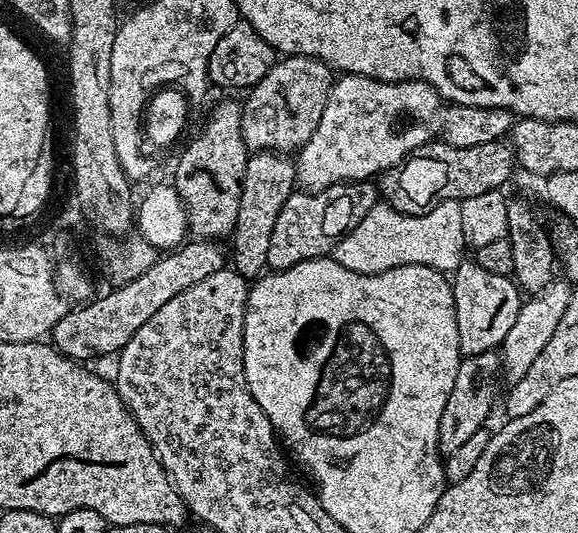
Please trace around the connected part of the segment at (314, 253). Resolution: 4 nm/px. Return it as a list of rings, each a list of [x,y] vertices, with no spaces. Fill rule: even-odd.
[[[373,181],[340,183],[331,185],[322,191],[294,190],[283,209],[279,209],[279,218],[275,220],[275,229],[271,233],[271,245],[267,249],[267,268],[270,272],[286,271],[299,261],[324,259],[332,256],[337,243],[345,234],[379,201],[379,187]]]

